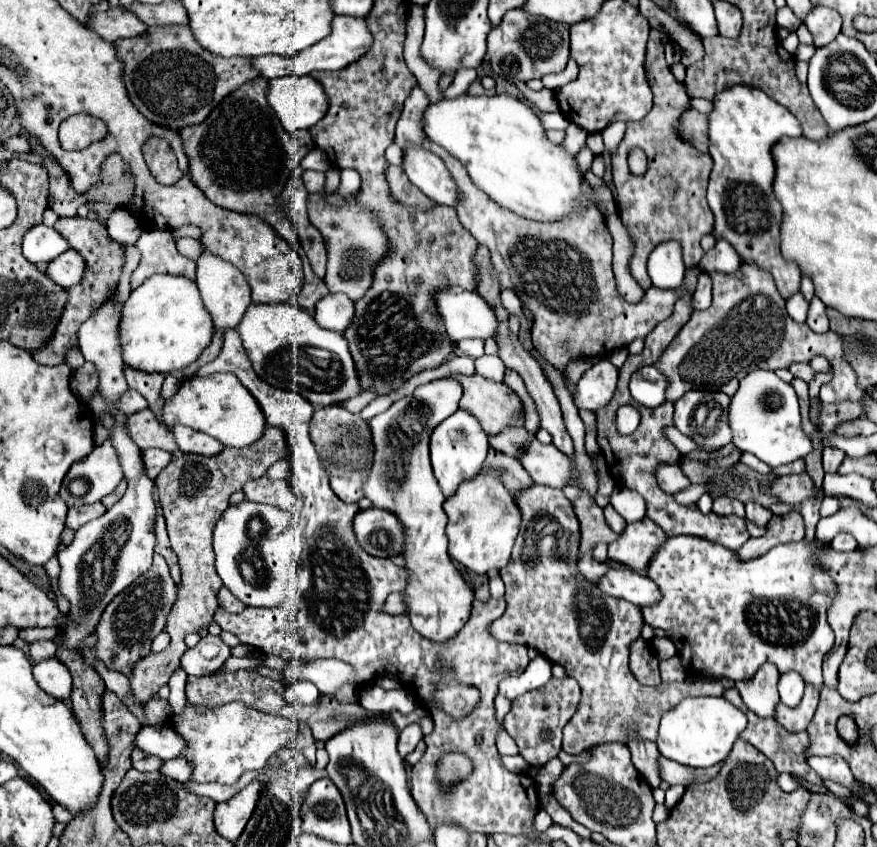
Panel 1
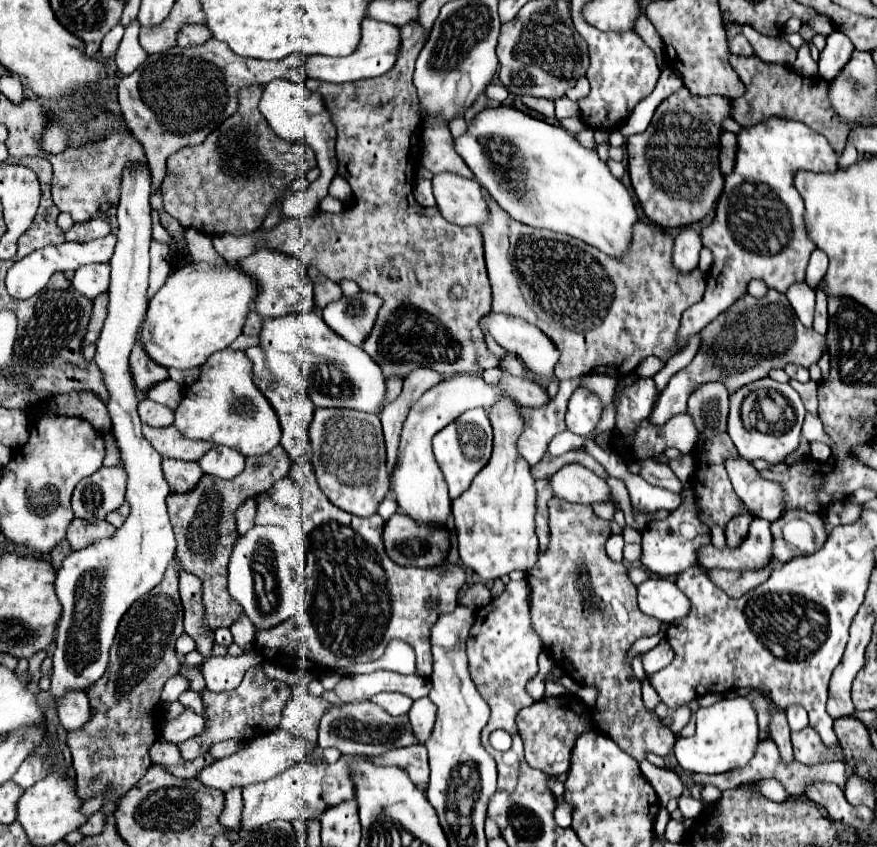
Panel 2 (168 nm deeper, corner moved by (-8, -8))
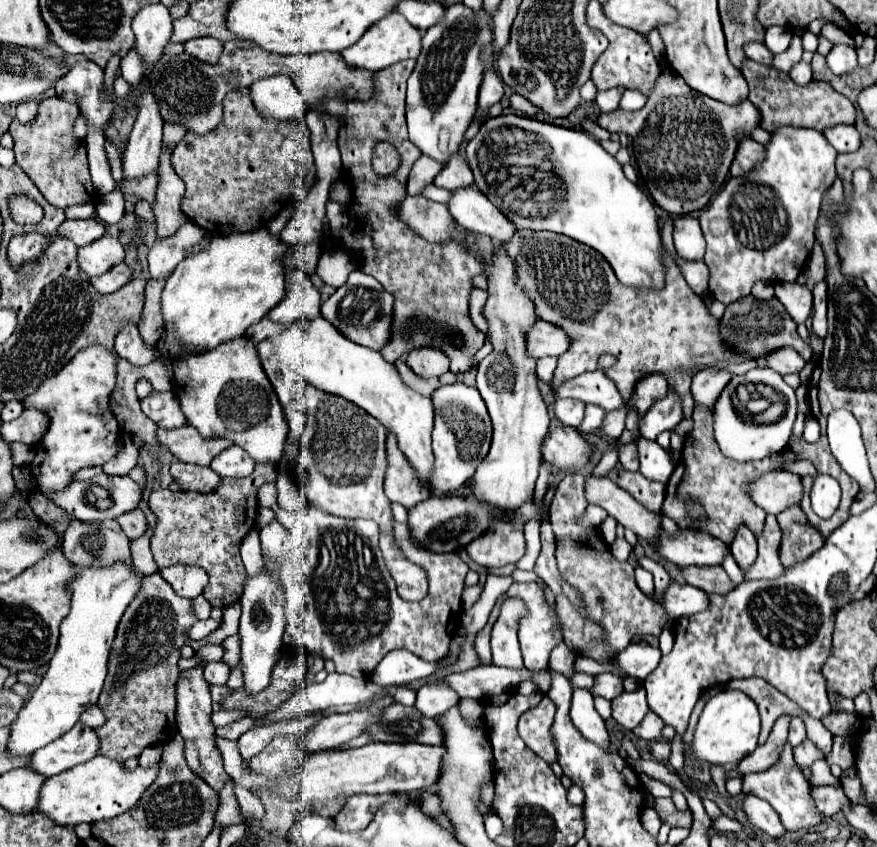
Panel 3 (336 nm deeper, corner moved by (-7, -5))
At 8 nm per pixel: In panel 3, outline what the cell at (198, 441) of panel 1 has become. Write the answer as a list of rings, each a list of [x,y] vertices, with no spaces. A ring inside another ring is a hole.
[[[230,446],[226,452],[218,454],[218,458],[212,460],[210,468],[218,472],[222,478],[244,478],[254,472],[256,462],[238,446]]]

